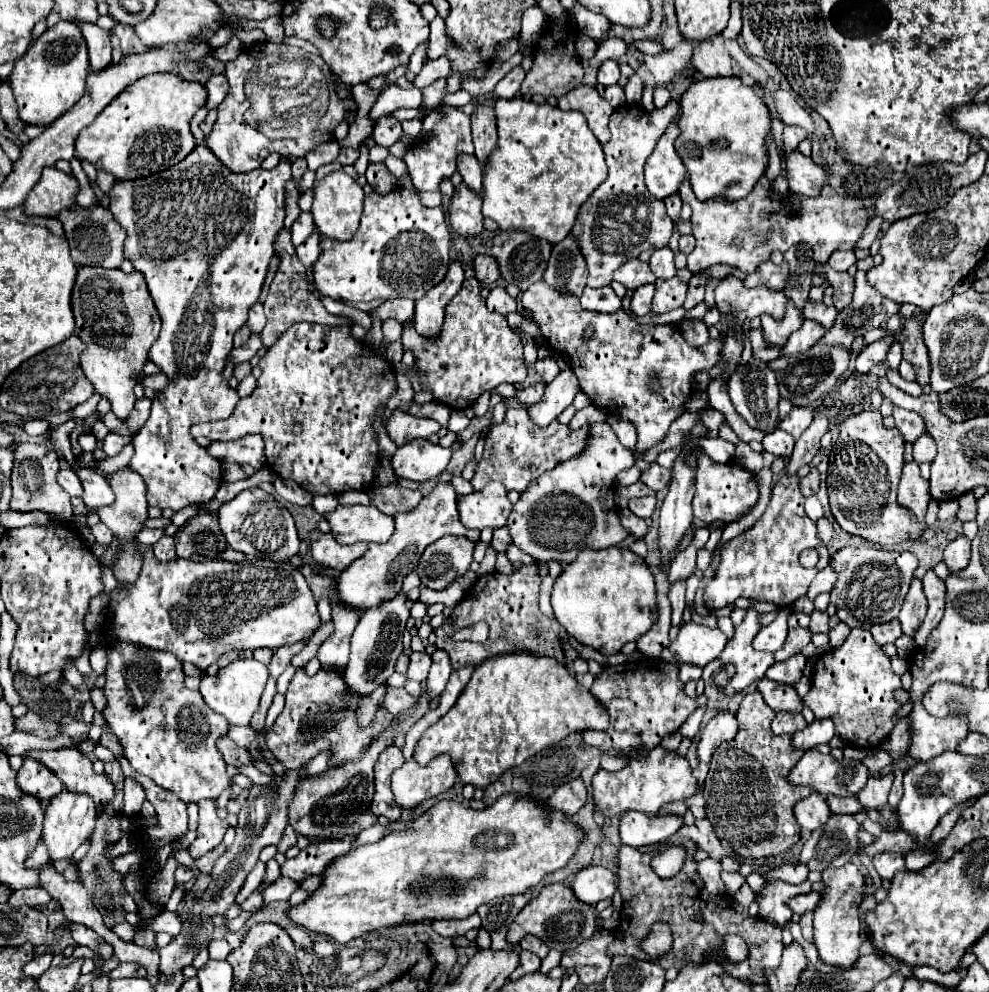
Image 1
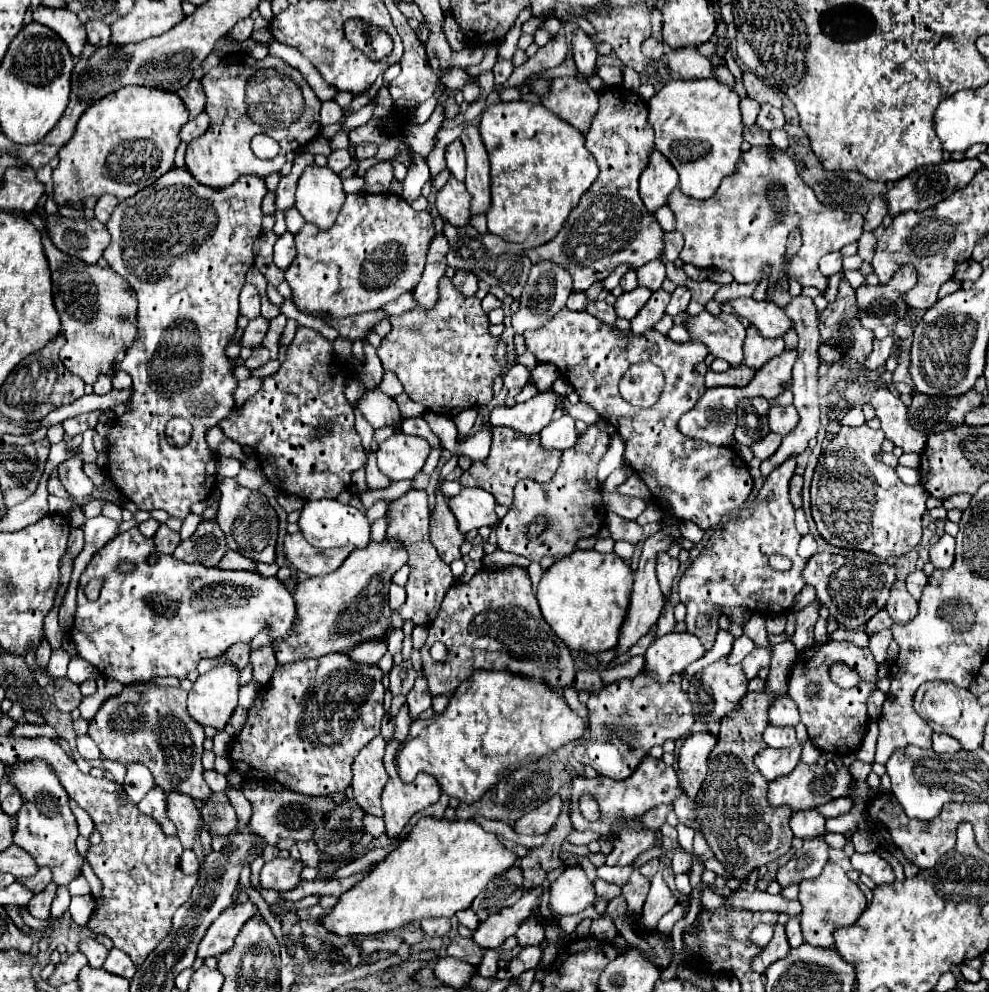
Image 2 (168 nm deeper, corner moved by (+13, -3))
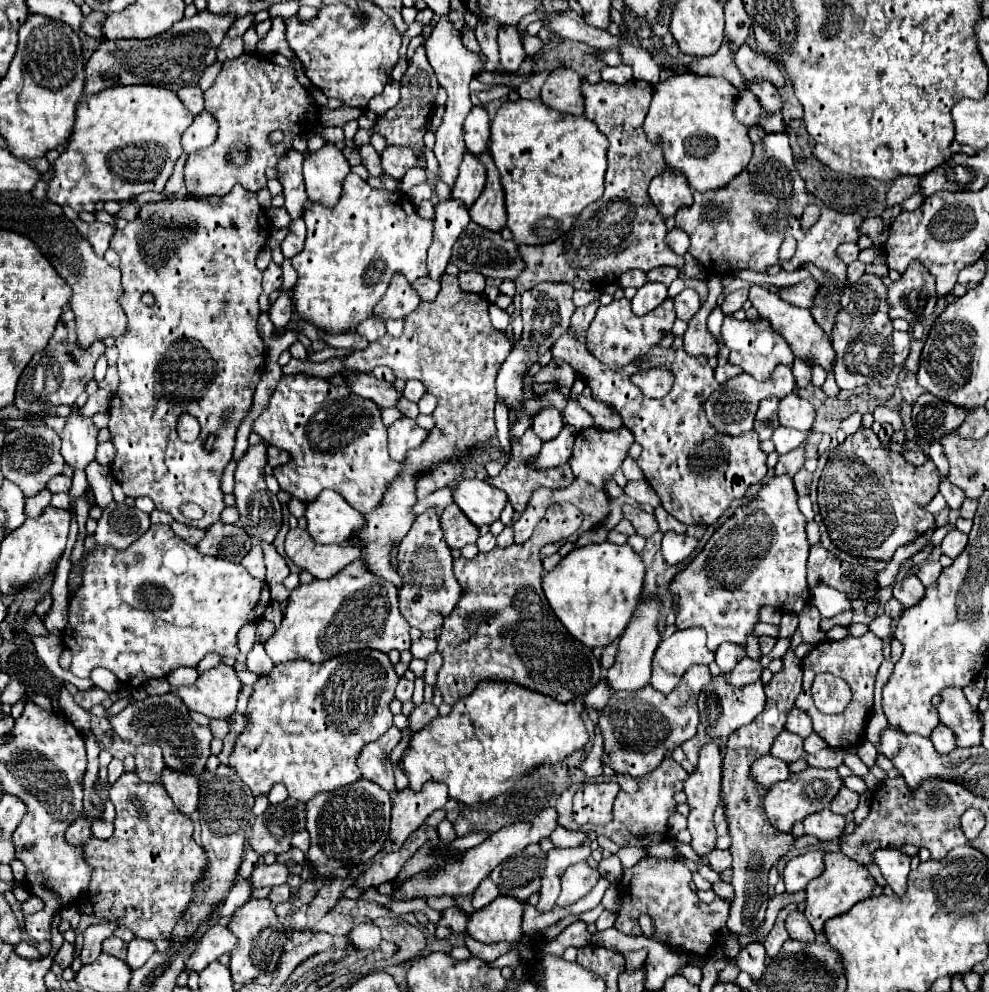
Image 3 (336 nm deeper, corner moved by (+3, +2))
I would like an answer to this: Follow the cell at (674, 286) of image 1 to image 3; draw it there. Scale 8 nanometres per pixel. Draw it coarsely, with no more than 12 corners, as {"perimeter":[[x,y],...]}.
{"perimeter":[[627,298],[597,310],[587,348],[611,370],[635,364],[671,332],[667,298],[635,316]]}

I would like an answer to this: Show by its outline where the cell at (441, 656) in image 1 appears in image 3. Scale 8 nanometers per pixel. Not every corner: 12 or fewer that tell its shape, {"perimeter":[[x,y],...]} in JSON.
{"perimeter":[[419,704],[409,716],[411,736],[431,724],[439,712],[435,704]]}

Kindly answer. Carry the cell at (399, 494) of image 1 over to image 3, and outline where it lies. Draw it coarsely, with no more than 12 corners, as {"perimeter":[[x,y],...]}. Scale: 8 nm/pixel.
{"perimeter":[[435,508],[399,544],[399,610],[437,630],[459,602]]}

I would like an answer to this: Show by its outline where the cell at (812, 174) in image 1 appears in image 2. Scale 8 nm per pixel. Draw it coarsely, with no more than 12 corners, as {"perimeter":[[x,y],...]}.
{"perimeter":[[757,125],[745,127],[743,137],[753,147],[773,147],[769,133],[759,131]]}

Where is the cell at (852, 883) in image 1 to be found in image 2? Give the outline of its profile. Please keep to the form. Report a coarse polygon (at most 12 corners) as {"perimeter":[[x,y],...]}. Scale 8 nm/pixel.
{"perimeter":[[837,863],[799,883],[805,943],[833,949],[833,931],[867,901]]}

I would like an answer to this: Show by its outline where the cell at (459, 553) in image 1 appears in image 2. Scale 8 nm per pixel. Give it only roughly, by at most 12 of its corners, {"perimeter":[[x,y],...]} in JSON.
{"perimeter":[[437,493],[431,543],[447,565],[461,559],[465,535]]}

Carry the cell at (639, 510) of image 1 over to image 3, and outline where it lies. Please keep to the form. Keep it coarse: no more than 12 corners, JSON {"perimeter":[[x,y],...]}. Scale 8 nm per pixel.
{"perimeter":[[645,480],[627,482],[625,494],[639,504],[659,506]]}

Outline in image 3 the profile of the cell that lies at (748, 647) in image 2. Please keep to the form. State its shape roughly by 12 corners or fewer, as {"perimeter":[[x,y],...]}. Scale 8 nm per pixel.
{"perimeter":[[721,644],[715,662],[723,674],[745,658],[745,648]]}

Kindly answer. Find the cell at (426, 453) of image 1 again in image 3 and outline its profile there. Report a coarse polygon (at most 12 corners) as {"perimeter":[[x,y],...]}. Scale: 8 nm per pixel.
{"perimeter":[[403,416],[389,428],[389,454],[401,462],[405,452],[427,438],[427,430]]}

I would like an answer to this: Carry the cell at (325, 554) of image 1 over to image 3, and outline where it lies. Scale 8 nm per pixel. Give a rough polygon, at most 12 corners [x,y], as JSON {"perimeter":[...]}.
{"perimeter":[[291,528],[285,554],[315,578],[329,578],[361,556],[349,544],[317,544]]}

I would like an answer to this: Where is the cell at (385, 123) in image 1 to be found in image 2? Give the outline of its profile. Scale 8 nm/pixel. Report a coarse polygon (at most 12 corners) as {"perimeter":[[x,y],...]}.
{"perimeter":[[359,143],[355,159],[363,161],[375,157],[377,143]]}

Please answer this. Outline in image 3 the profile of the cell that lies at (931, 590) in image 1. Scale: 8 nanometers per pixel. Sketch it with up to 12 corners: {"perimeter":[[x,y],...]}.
{"perimeter":[[939,562],[921,564],[917,576],[925,586],[939,578]]}

